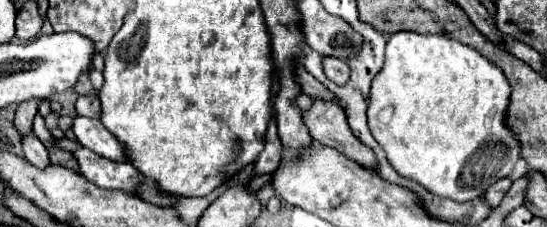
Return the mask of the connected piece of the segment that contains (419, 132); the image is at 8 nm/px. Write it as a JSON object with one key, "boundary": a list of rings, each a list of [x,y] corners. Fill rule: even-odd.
{"boundary":[[[396,33],[388,39],[384,67],[372,79],[368,101],[368,127],[374,139],[386,151],[386,159],[394,171],[406,179],[420,183],[432,195],[466,203],[482,197],[498,179],[508,177],[520,157],[520,145],[510,137],[504,123],[510,87],[502,71],[480,57],[476,49],[444,35]]]}

